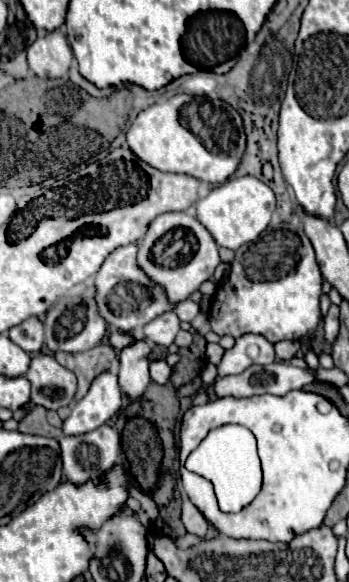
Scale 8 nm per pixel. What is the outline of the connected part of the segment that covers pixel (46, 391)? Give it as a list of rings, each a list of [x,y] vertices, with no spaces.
[[[32,355],[26,379],[32,383],[32,403],[58,411],[70,405],[76,393],[76,375],[64,369],[52,355]]]

